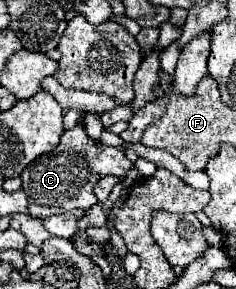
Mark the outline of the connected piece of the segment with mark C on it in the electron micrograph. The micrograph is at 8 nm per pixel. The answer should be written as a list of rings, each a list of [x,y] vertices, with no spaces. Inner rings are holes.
[[[83,126],[65,130],[61,134],[59,146],[53,152],[39,156],[21,172],[23,190],[27,194],[27,214],[33,218],[45,220],[53,214],[63,214],[75,208],[89,210],[91,206],[97,204],[97,198],[93,194],[95,182],[107,174],[113,174],[125,180],[131,168],[133,168],[133,162],[127,160],[123,150],[99,148],[97,142],[87,136]]]

